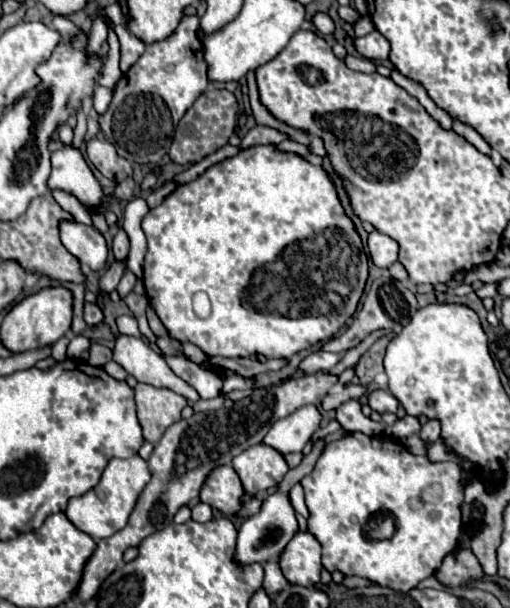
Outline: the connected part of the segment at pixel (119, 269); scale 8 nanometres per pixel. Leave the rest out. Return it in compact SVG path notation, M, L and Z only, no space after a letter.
M127 261L113 263L99 279L99 293L111 293L119 285L119 279L123 277L125 267L127 267Z

